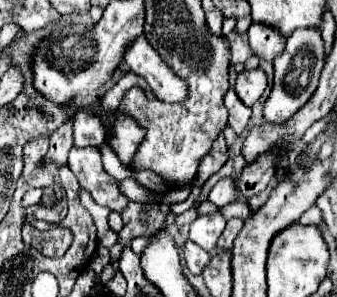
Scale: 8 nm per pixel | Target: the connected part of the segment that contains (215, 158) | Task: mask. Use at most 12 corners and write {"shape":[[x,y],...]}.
{"shape":[[224,132],[198,166],[194,186],[202,186],[228,160]]}

